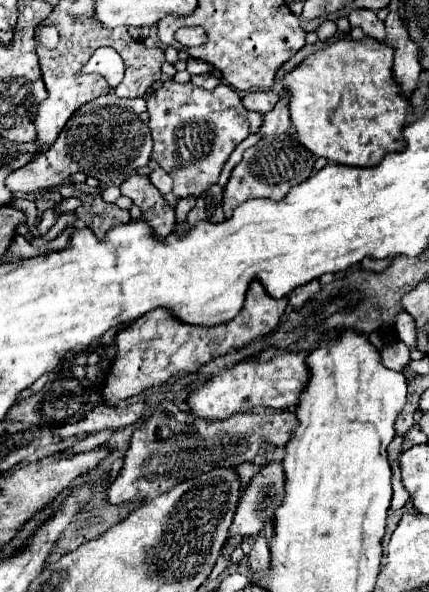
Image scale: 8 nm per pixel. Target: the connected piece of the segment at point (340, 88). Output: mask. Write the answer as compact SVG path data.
M345 35L325 43L325 49L317 49L295 69L291 69L283 77L283 85L289 95L291 123L297 131L299 143L317 157L355 167L373 167L383 159L383 155L391 151L401 151L405 145L401 129L405 127L409 101L401 95L397 83L393 81L393 53L393 47L389 47L387 43L379 43L373 37L363 37L361 41L355 41Z

